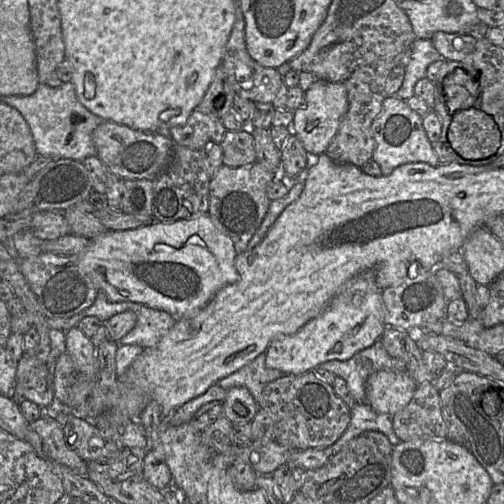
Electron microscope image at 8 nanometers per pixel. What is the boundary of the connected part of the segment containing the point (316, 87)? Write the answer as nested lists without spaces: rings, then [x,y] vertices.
[[[319,79],[304,92],[303,102],[293,111],[294,119],[291,132],[298,137],[307,153],[323,154],[335,137],[348,108],[349,102],[344,83]]]

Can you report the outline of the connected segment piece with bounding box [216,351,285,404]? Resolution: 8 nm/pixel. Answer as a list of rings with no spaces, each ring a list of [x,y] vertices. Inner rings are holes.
[[[266,351],[236,372],[220,379],[216,384],[226,391],[233,387],[245,387],[258,404],[265,386],[285,376],[279,370],[268,368],[265,361]]]

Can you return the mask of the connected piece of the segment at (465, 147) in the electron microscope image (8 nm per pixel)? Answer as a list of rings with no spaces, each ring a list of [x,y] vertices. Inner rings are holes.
[[[471,107],[453,115],[447,139],[452,149],[465,160],[483,160],[500,147],[501,133],[494,119]]]

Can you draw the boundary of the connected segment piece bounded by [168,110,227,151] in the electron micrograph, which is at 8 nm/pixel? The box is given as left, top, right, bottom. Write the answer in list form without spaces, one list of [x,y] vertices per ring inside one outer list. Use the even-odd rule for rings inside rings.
[[[194,110],[184,126],[173,127],[168,134],[175,144],[200,151],[209,141],[221,144],[226,131],[220,119]]]

